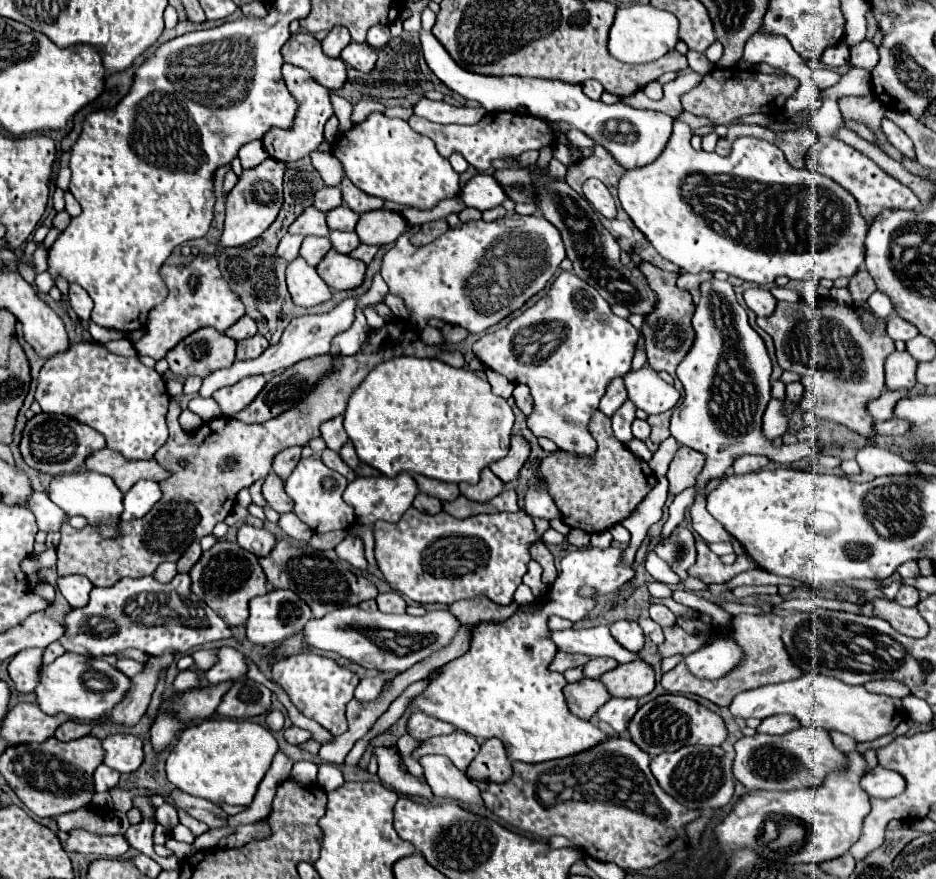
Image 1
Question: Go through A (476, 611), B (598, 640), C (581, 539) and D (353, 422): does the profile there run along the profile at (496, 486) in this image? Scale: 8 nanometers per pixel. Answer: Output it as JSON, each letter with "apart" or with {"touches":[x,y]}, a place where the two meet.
{"A":"apart","B":"apart","C":"apart","D":{"touches":[478,479]}}

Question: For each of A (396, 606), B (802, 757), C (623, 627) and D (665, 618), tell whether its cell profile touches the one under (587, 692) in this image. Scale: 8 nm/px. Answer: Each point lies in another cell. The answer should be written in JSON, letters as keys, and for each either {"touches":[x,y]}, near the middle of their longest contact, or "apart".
{"A":"apart","B":"apart","C":"apart","D":"apart"}

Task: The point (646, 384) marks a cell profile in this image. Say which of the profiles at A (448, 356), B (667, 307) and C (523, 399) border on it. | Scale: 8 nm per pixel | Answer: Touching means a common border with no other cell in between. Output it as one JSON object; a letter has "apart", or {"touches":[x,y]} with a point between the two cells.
{"A":"apart","B":{"touches":[677,390]},"C":"apart"}

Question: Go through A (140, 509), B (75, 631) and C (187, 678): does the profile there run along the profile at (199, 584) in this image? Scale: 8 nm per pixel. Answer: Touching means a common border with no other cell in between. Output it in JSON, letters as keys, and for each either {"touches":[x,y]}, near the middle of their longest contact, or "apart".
{"A":"apart","B":{"touches":[205,602]},"C":"apart"}

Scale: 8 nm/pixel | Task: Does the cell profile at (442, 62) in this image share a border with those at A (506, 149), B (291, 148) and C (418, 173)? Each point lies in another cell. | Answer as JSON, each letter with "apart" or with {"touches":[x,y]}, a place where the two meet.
{"A":{"touches":[502,111]},"B":"apart","C":"apart"}

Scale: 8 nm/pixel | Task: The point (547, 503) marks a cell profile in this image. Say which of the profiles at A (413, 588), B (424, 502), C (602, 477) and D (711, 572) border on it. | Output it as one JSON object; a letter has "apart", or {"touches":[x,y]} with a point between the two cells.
{"A":{"touches":[528,514]},"B":"apart","C":{"touches":[551,497]},"D":"apart"}

